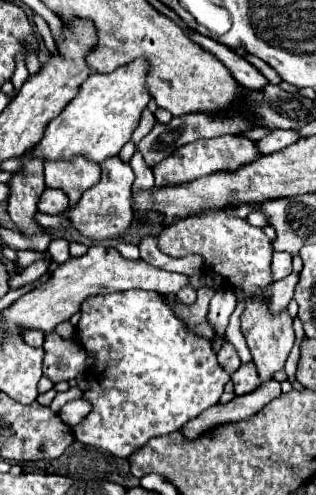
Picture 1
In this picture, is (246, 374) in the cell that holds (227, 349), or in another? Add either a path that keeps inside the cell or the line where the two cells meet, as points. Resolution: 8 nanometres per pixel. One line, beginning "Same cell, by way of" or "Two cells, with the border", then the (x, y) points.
Two cells, with the border (230, 374), (233, 374), (241, 366), (242, 363)

